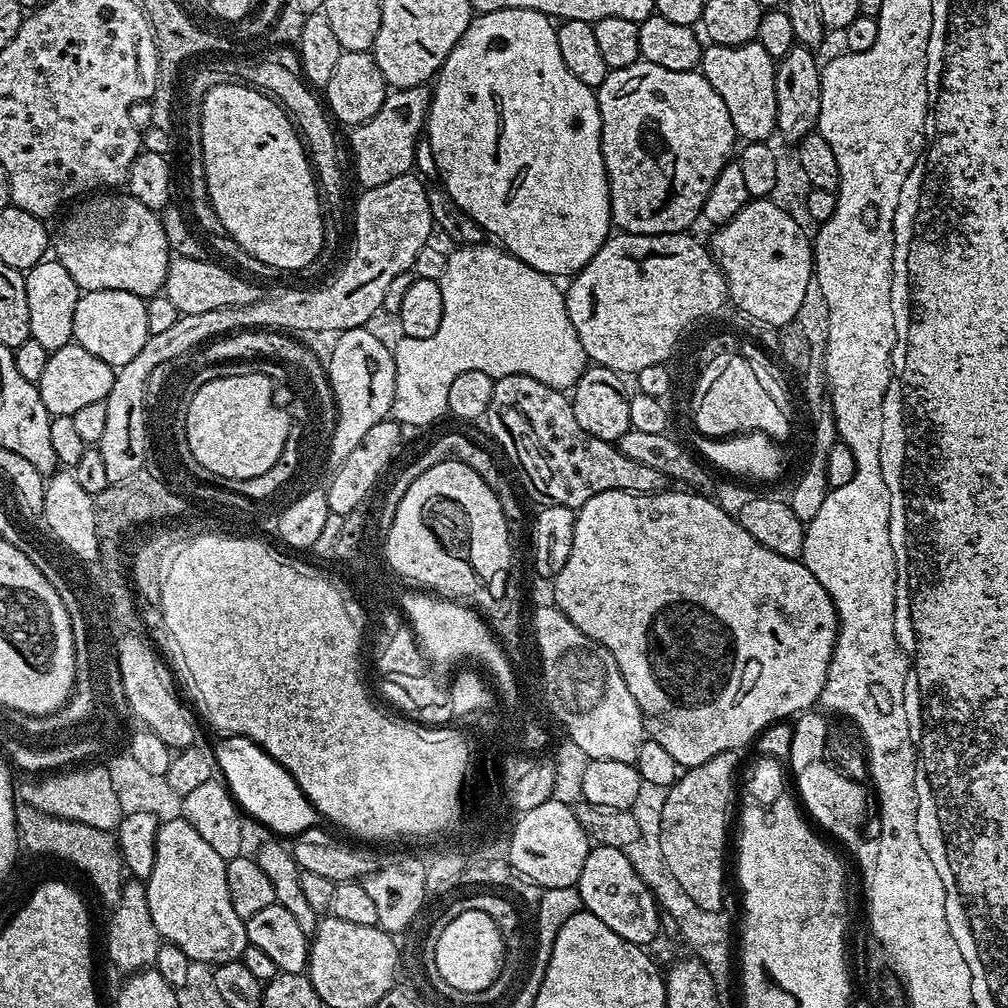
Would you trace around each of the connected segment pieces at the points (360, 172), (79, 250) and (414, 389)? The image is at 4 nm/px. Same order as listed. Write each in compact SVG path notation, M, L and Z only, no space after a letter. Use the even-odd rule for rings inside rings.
M427 87L398 88L389 91L374 118L351 129L352 164L356 167L356 180L361 189L382 186L382 182L390 182L390 178L413 171L416 140L425 131L429 107L430 92Z
M120 194L93 195L85 208L65 222L60 237L54 240L55 259L66 266L81 293L126 290L141 298L155 296L163 289L168 273L166 230L153 209L142 206L131 194L116 195Z
M492 242L460 246L452 251L456 252L449 254L448 261L444 264L444 273L439 273L438 276L440 289L442 290L442 322L438 325L438 331L435 334L430 334L430 338L422 338L421 340L405 338L394 346L392 357L396 363L396 381L394 382L394 402L392 403L391 415L401 425L413 424L416 428L424 428L427 424L432 424L435 420L442 419L448 412L450 385L454 383L454 378L458 378L458 374L466 374L466 370L482 370L482 374L490 374L494 378L501 376L529 376L551 388L561 390L575 388L578 378L583 374L585 368L589 367L590 361L587 354L582 350L582 342L578 342L578 334L568 317L561 285L559 288L556 285L559 283L553 277L526 266L526 262L522 262L518 257L513 256L511 252Z

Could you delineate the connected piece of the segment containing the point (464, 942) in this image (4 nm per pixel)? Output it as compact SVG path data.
M469 910L459 914L458 918L450 922L442 931L442 938L438 941L439 973L458 991L486 991L497 983L502 975L506 961L504 943L506 937L499 932L494 919L488 914L480 910Z

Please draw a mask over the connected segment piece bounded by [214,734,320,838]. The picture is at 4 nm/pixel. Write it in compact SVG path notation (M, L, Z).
M226 734L220 741L215 741L214 751L217 769L233 799L247 817L253 818L267 831L280 834L278 836L282 838L294 838L298 833L317 827L319 812L302 794L293 776L282 769L278 762L274 762L252 739Z

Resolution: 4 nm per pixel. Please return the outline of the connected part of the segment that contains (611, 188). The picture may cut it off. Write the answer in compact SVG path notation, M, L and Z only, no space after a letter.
M639 59L635 64L625 68L611 69L607 78L602 82L602 86L595 89L595 94L600 111L600 149L608 175L608 193L610 194L613 225L620 232L633 232L643 236L688 232L691 229L691 224L696 219L698 221L701 219L706 194L710 194L710 186L714 186L718 174L722 174L722 170L733 159L738 148L738 137L734 130L734 122L730 122L730 110L726 110L726 102L722 102L718 90L714 90L714 86L710 86L710 82L699 70L675 72L674 70L665 70L663 66L654 66L654 62Z

